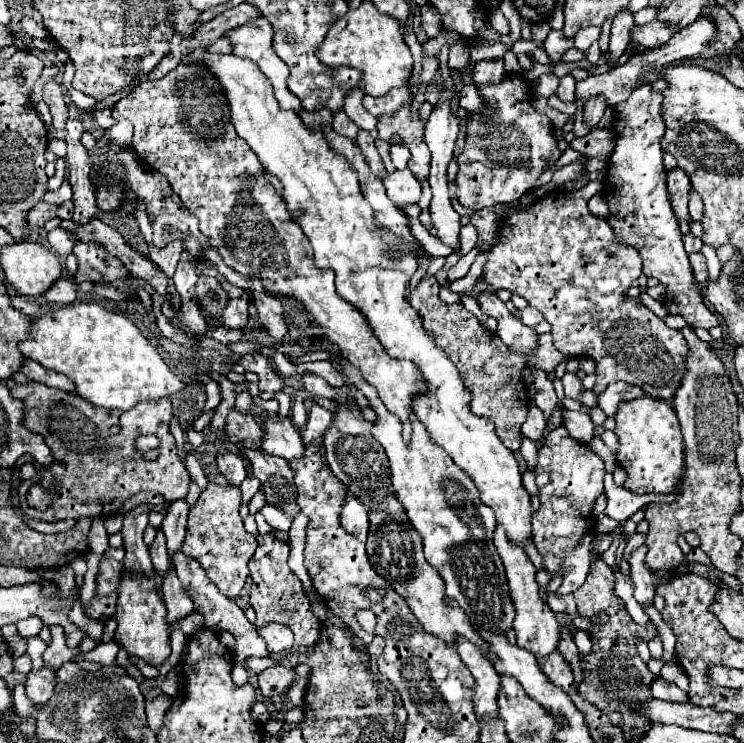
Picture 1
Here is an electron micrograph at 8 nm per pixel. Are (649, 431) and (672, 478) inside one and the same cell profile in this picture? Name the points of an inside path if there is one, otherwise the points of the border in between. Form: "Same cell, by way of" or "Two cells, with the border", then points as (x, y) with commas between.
Same cell, by way of (643, 444), (668, 468)

